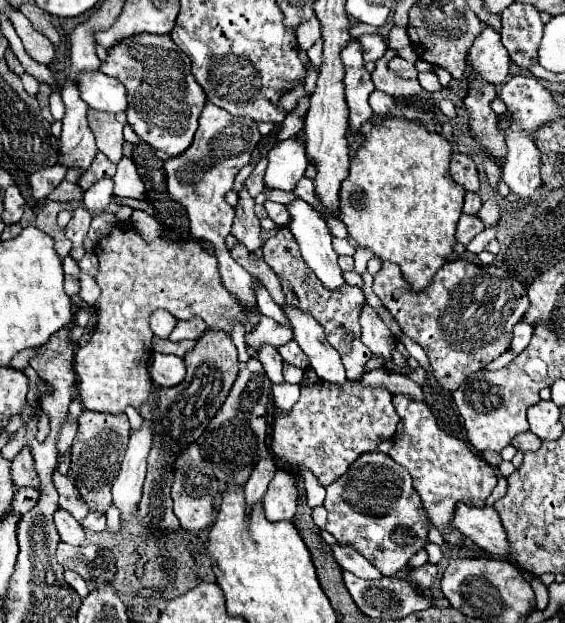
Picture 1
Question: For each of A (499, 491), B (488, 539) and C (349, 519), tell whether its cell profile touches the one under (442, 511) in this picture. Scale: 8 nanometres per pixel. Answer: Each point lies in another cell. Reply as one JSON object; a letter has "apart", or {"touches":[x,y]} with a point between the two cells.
{"A":{"touches":[492,489]},"B":{"touches":[454,514]},"C":{"touches":[412,486]}}

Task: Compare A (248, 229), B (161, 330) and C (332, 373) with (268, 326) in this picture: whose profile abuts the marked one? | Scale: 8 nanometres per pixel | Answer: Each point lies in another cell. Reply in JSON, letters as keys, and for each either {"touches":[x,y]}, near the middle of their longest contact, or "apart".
{"A":"apart","B":"apart","C":{"touches":[292,331]}}

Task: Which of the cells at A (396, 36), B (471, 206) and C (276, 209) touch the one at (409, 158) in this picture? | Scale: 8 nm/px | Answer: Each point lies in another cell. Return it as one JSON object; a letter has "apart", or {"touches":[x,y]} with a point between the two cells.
{"A":"apart","B":{"touches":[463,201]},"C":"apart"}

